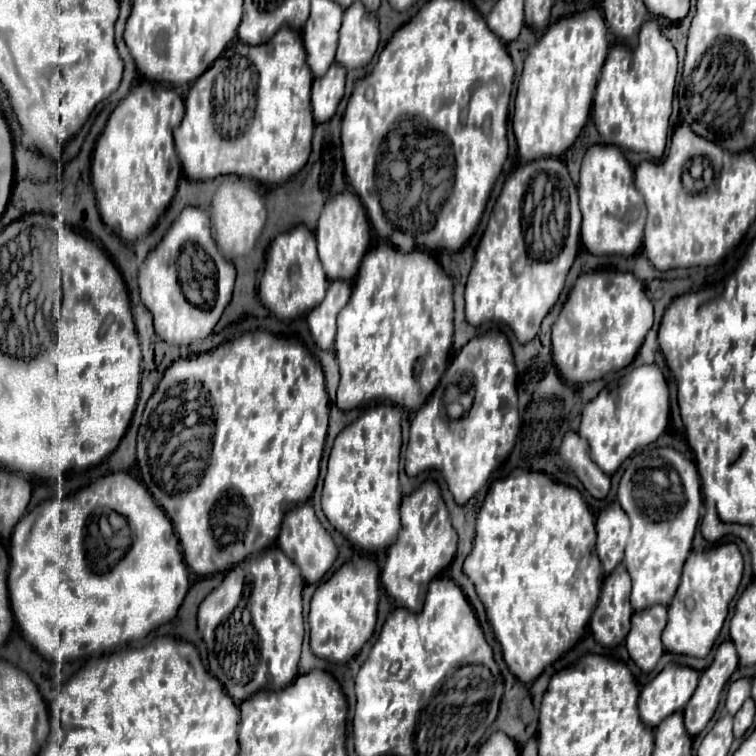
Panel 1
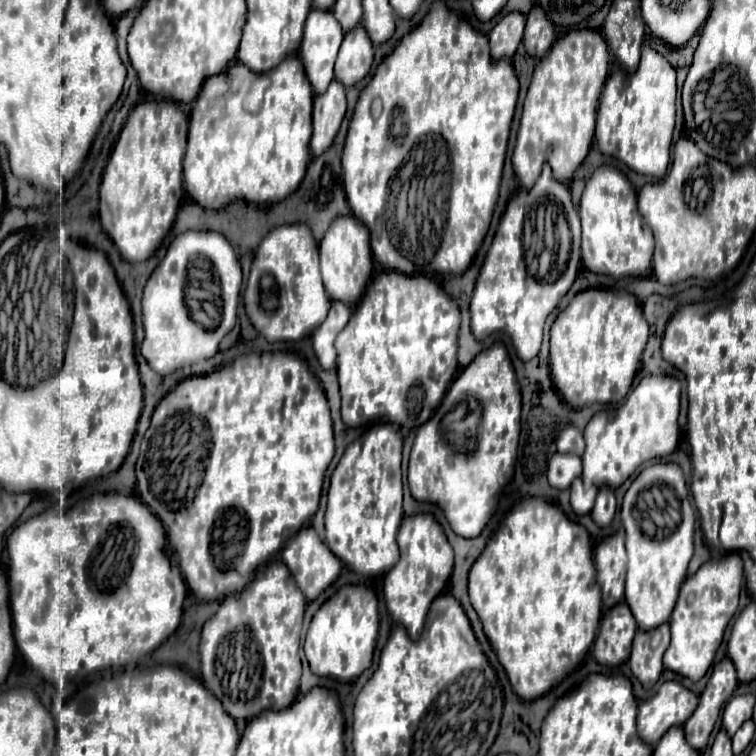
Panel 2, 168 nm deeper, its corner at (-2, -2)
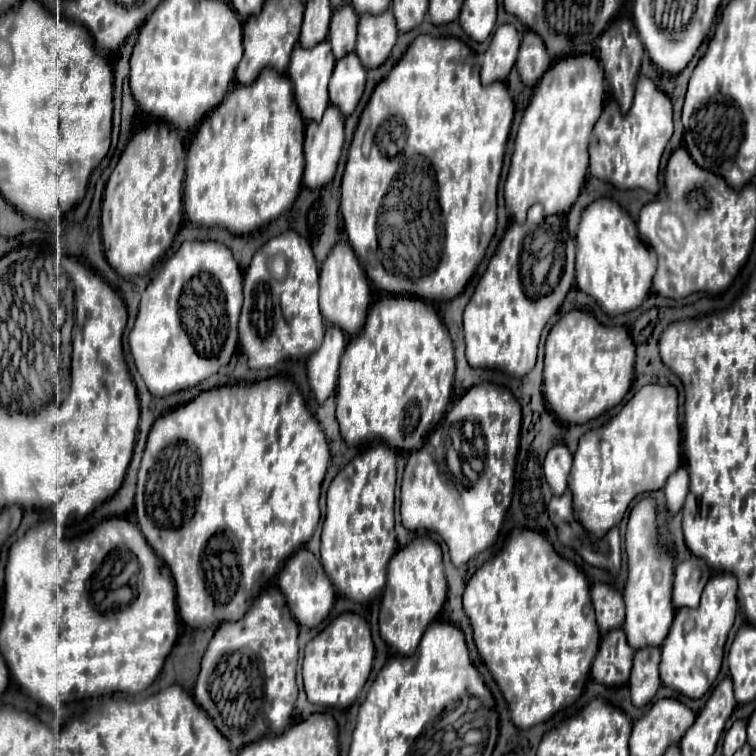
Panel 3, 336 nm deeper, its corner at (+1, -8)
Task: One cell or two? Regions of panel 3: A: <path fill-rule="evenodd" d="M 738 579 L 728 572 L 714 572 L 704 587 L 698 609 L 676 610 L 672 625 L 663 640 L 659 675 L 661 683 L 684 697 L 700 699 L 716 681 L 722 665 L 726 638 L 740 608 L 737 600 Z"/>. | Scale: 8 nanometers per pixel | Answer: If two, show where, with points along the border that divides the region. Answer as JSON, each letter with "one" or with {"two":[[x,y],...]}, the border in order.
{"A":"one"}

